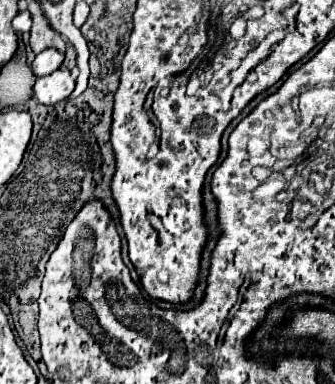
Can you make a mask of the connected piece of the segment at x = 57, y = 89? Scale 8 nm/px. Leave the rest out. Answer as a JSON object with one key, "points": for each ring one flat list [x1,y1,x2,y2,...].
{"points":[[59,67,51,75,39,77,33,85,33,97,41,105,55,105,59,101,65,101,73,93,75,81,71,79,71,73,65,67]]}

